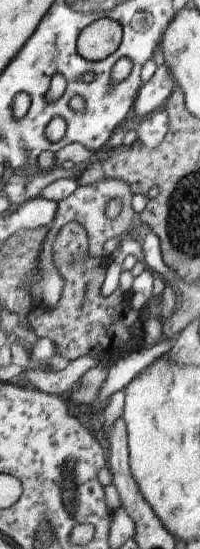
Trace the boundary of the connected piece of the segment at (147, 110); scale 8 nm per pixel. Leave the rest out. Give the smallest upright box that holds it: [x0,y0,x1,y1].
[134,63,177,117]

